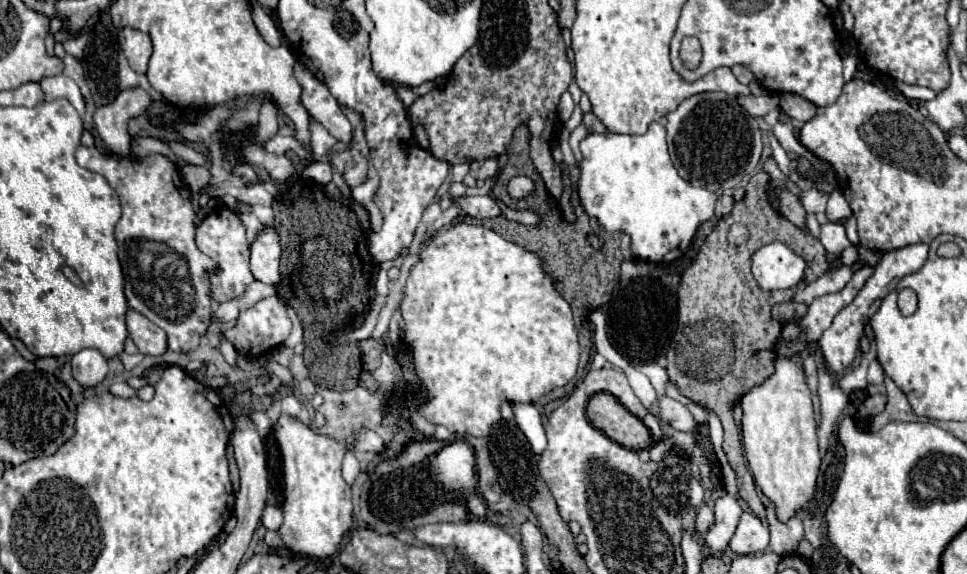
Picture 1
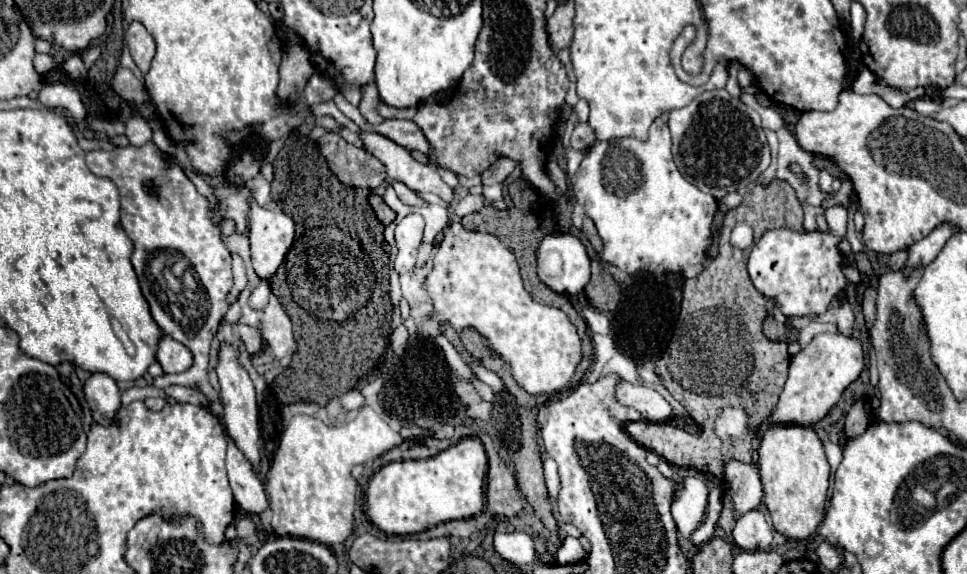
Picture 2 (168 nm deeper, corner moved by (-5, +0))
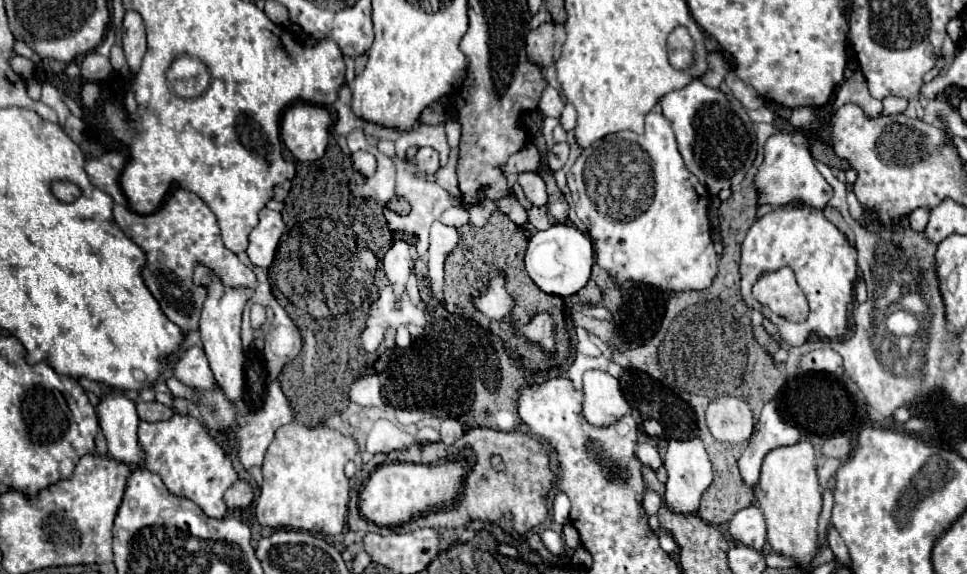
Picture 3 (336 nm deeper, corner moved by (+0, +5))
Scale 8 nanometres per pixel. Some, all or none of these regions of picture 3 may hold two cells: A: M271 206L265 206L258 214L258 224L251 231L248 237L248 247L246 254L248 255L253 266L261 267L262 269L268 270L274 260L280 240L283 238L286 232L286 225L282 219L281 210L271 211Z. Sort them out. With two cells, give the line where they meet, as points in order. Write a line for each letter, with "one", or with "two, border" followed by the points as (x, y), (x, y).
A: one

